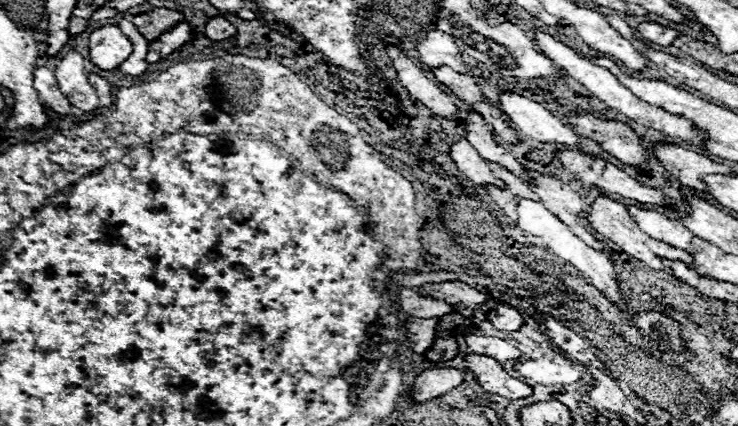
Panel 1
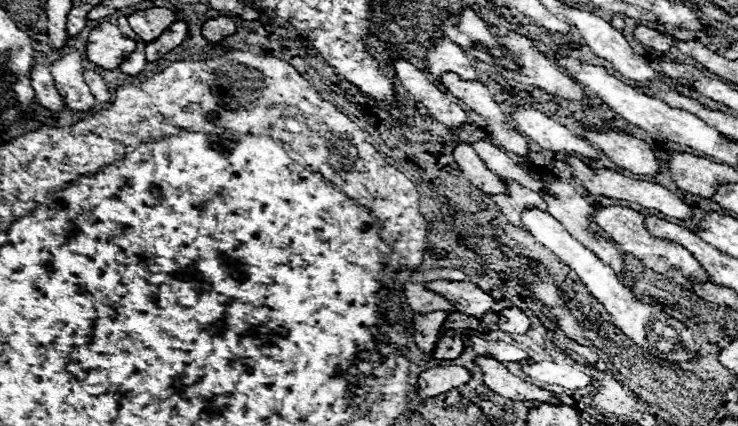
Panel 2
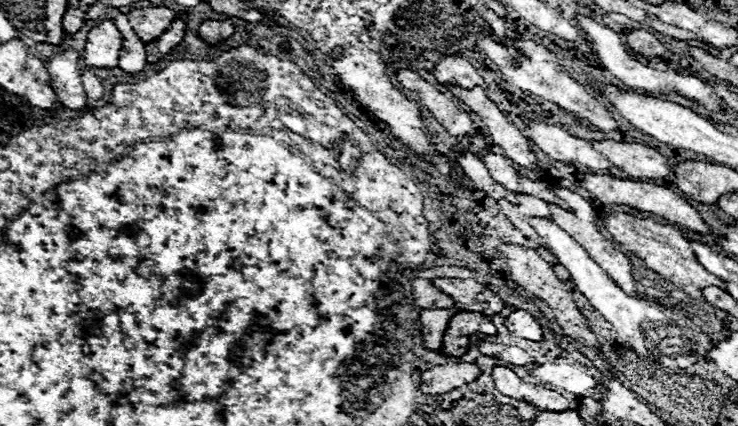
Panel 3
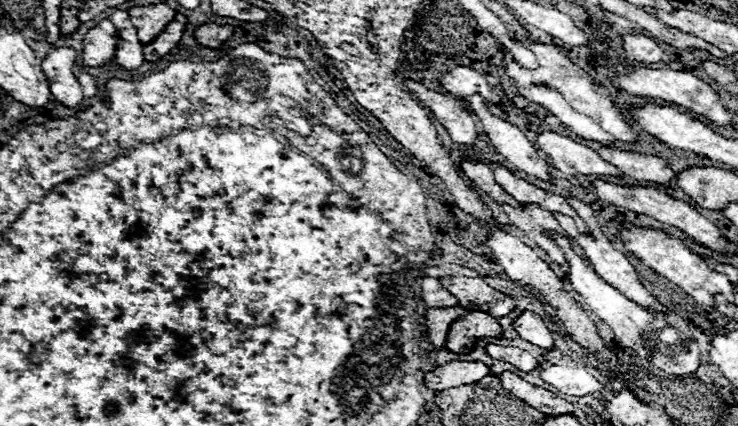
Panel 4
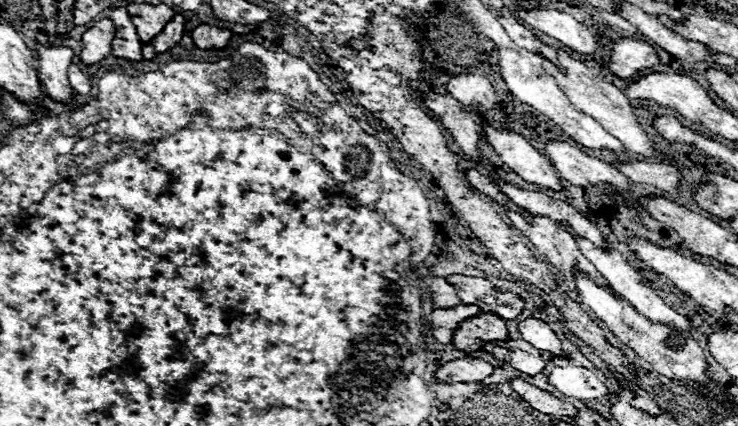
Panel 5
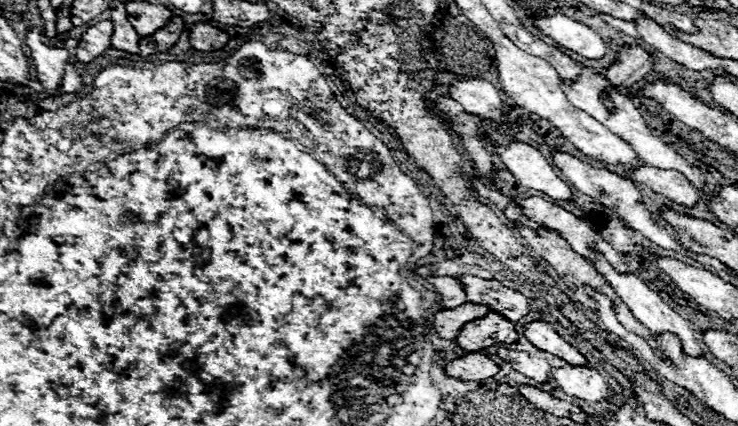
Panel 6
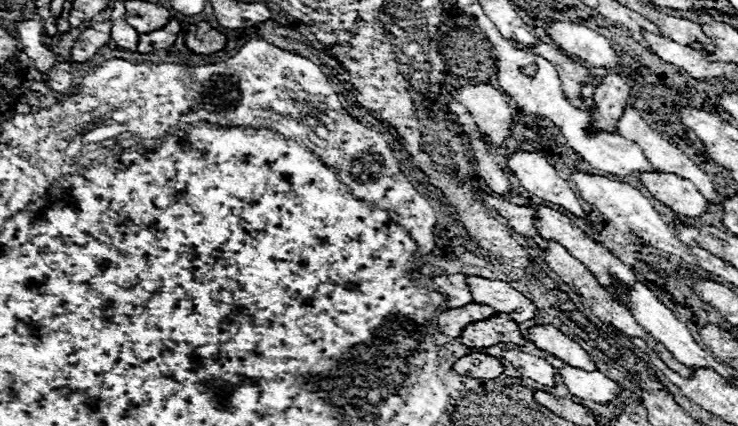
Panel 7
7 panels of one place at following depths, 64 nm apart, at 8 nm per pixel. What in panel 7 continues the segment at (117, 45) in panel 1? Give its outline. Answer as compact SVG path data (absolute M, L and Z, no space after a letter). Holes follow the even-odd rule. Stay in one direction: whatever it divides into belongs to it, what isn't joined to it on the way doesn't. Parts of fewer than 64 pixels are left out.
M96 22L90 28L86 28L74 48L72 48L72 60L74 62L86 62L90 60L94 54L98 54L100 48L104 48L110 42L110 30L112 30L112 22Z

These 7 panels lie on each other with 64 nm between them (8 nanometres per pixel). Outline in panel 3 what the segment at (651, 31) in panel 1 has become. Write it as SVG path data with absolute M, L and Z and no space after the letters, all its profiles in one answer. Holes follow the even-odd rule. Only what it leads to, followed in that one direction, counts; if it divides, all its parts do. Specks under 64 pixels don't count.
M634 30L628 34L628 44L632 50L640 52L644 58L658 58L666 52L666 46L648 30Z

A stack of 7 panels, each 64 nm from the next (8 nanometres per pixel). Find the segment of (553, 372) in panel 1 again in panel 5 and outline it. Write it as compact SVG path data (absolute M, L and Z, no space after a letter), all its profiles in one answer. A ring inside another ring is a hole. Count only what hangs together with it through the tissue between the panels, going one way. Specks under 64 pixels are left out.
M554 366L552 372L548 374L548 382L556 386L566 396L578 398L578 400L588 400L588 398L598 398L606 394L606 386L586 368L582 366Z

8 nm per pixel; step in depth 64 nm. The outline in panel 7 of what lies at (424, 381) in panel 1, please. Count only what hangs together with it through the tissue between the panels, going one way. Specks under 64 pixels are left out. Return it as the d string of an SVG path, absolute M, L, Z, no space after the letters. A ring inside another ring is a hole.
M470 352L468 356L462 356L460 360L456 360L452 370L460 376L492 380L492 378L502 374L504 366L494 356L488 356L488 354L482 354L482 352Z

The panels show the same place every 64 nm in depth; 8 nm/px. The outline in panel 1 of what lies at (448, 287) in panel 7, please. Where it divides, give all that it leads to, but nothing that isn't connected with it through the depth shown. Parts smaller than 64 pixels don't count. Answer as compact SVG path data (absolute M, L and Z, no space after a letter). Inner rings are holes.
M400 288L398 290L398 304L402 306L404 314L412 318L442 318L444 314L452 312L450 304L444 304L440 300L424 298L412 288Z

